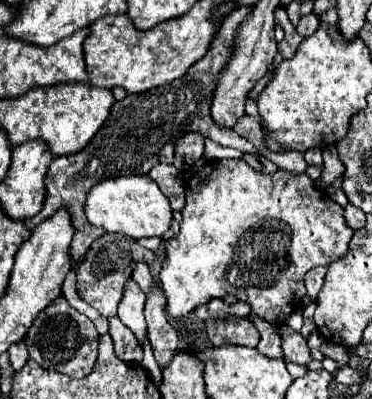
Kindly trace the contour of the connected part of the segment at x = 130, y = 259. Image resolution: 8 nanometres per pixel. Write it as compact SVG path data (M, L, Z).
M105 234L97 238L87 254L81 260L81 274L77 276L77 294L97 308L105 318L117 316L117 306L123 298L123 288L131 280L135 262L151 264L155 260L153 250L143 248L135 238L127 238L125 234Z

